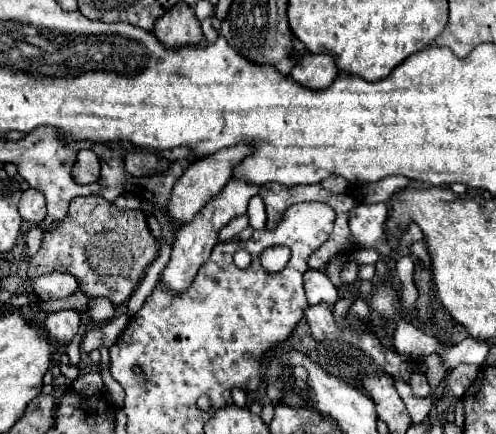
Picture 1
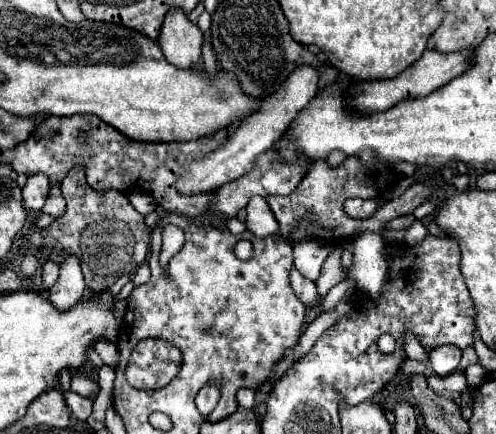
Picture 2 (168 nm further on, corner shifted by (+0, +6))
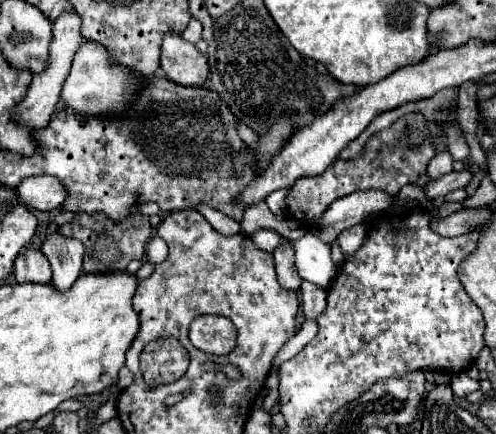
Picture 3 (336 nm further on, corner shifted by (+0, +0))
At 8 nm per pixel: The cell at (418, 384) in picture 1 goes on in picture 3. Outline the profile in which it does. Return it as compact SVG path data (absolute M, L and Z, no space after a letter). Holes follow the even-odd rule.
M466 373L464 375L454 375L452 381L450 381L450 385L454 389L454 395L458 395L458 397L464 397L466 393L472 393L472 391L480 389L480 381L470 379Z

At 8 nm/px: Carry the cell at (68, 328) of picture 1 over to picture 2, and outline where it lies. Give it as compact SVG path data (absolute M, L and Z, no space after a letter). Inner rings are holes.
M66 257L60 263L60 277L56 285L48 291L48 301L58 311L70 311L86 295L86 283L76 257Z

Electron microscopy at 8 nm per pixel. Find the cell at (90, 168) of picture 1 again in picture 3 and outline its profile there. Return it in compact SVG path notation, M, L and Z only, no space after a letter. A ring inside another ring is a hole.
M78 213L72 223L66 223L60 227L60 233L66 237L80 239L86 245L86 257L82 271L84 273L114 273L114 271L124 271L126 265L132 259L144 259L144 247L150 239L150 223L148 217L142 213L126 217L122 223L110 223L106 215L86 215Z

